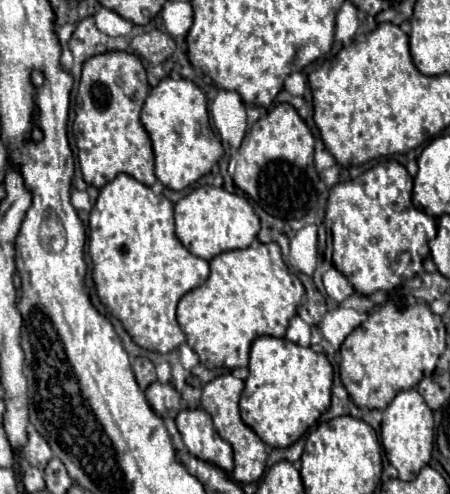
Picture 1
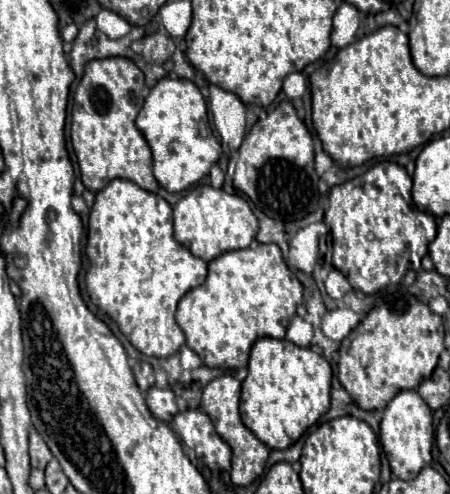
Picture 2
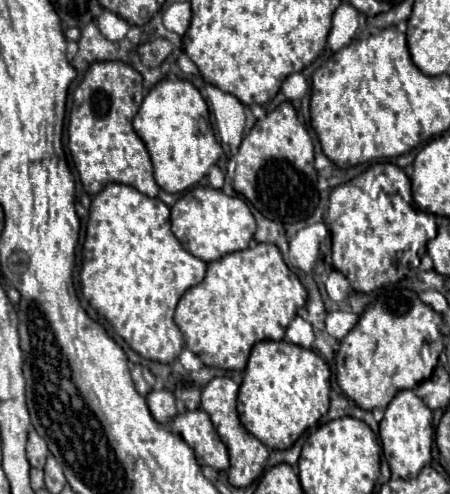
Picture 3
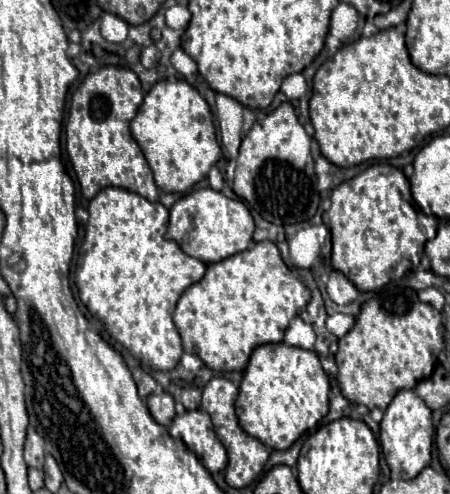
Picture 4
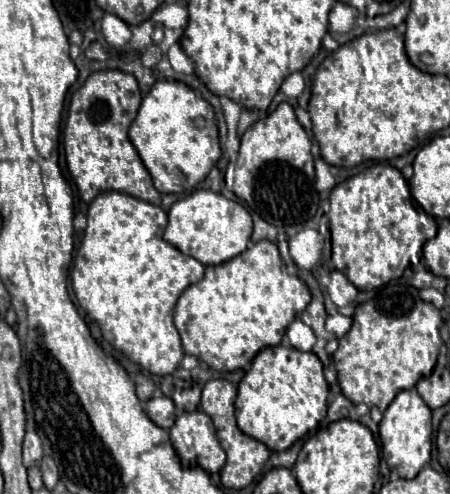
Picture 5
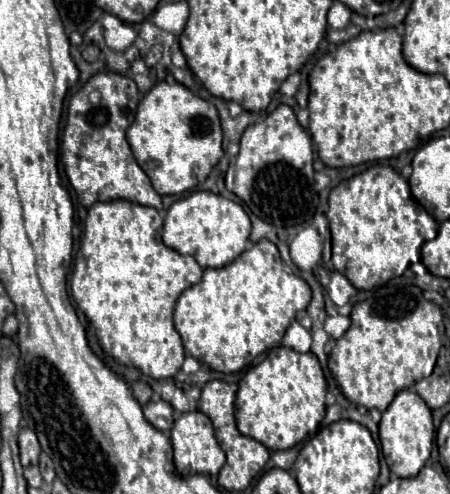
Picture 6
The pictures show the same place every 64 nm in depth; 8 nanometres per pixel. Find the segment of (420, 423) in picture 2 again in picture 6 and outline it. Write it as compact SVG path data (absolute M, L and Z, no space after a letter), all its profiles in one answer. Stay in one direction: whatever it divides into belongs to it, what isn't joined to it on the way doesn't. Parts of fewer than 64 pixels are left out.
M402 390L396 394L392 404L382 412L382 420L379 424L379 444L382 446L384 460L400 478L412 478L420 472L420 468L426 464L432 452L434 442L434 426L432 426L432 414L430 408L424 404L424 400L414 390Z

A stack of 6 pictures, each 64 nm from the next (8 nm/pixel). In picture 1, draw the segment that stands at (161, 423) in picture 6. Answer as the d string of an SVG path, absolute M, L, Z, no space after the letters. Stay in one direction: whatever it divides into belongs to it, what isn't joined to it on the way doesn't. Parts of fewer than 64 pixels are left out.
M152 382L146 388L146 398L158 416L174 418L180 412L182 398L180 398L180 392L176 392L176 388L172 384Z

